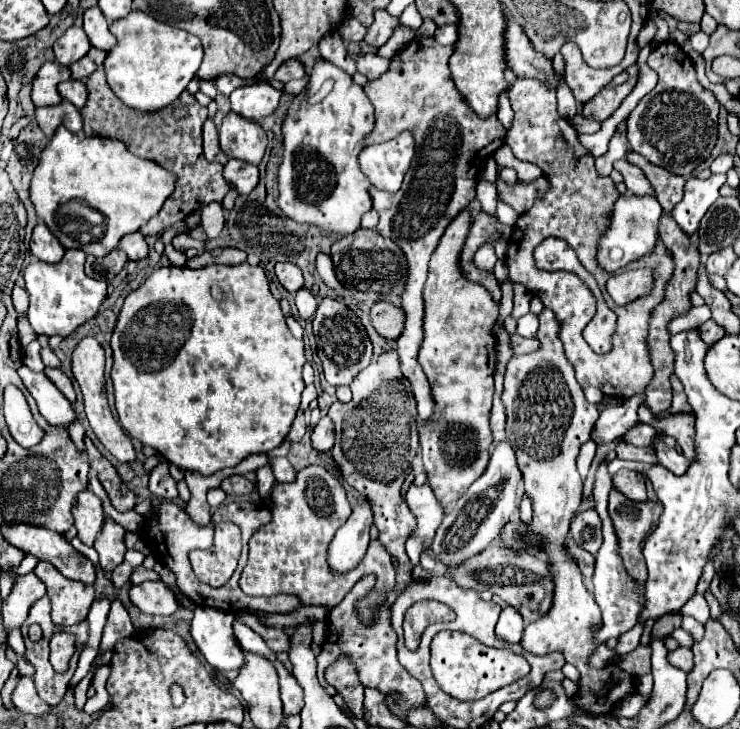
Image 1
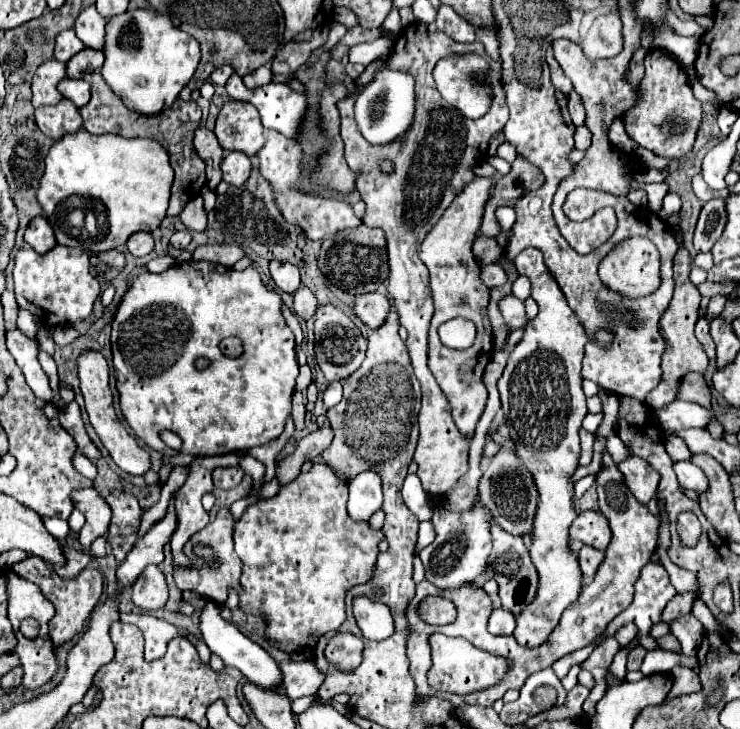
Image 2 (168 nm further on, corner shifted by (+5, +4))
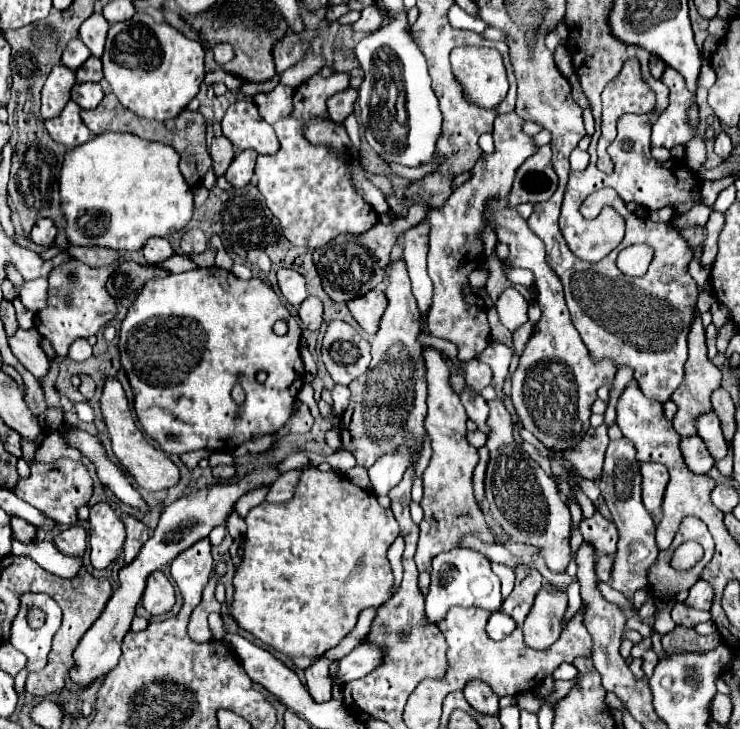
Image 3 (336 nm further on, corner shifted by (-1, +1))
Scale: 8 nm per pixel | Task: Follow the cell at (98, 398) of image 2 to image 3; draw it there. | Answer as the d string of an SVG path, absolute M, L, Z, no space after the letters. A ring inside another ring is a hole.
M108 377L106 383L104 383L104 389L102 389L102 397L100 397L100 409L102 409L102 417L104 417L104 423L108 427L108 433L110 433L110 439L112 439L112 449L120 461L120 465L134 477L134 481L148 489L148 491L164 491L172 485L176 485L178 481L178 467L166 457L164 451L160 449L154 449L146 439L144 435L140 433L140 429L136 427L134 419L132 419L132 413L130 413L130 407L128 407L128 399L124 395L124 389L122 385L118 383L116 377Z

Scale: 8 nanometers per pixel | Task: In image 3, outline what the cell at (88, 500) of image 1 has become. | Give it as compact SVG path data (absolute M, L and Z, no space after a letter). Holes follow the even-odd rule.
M96 503L90 507L90 561L94 569L106 569L116 561L122 549L126 531L124 523L108 503Z

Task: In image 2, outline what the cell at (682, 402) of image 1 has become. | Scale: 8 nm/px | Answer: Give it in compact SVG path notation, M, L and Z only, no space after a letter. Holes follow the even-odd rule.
M690 372L684 376L682 386L680 386L680 400L690 400L690 402L698 402L698 404L706 404L710 406L712 400L712 388L708 386L708 382L704 380L702 374Z

